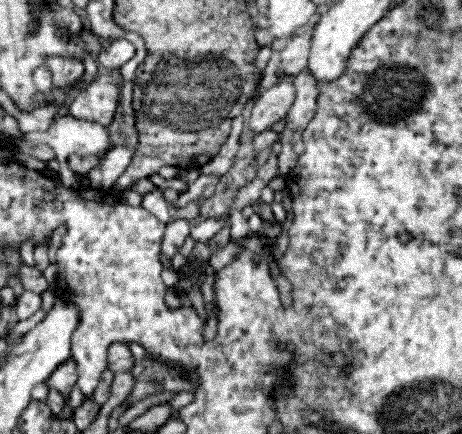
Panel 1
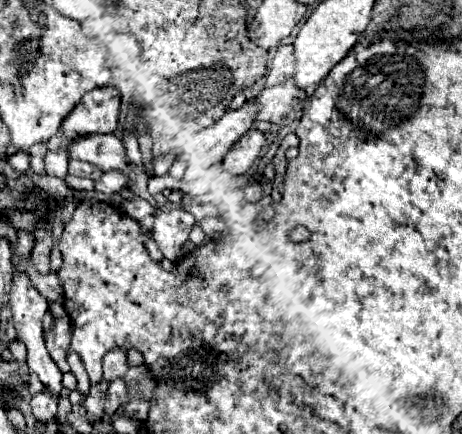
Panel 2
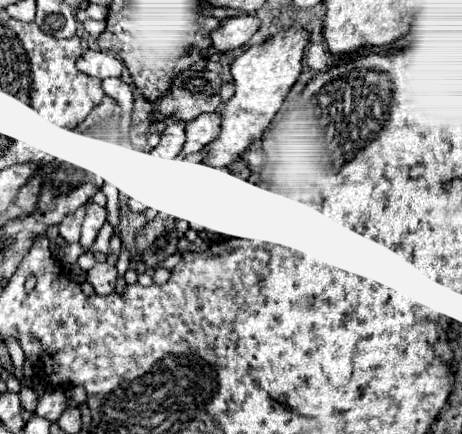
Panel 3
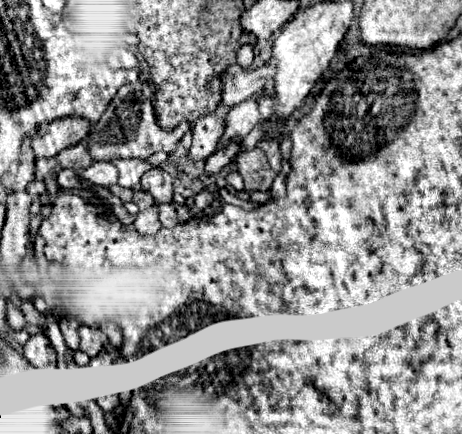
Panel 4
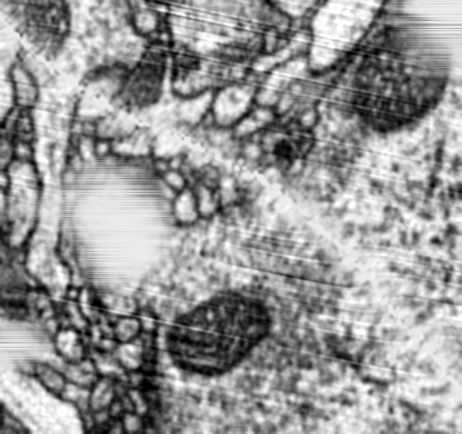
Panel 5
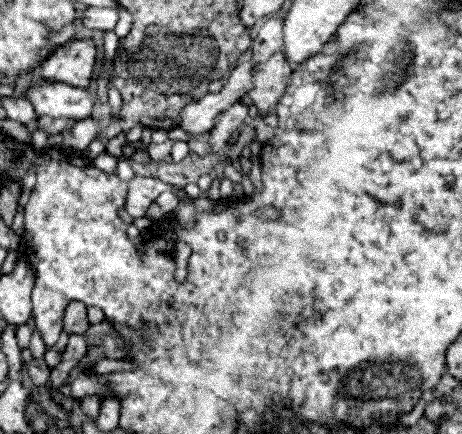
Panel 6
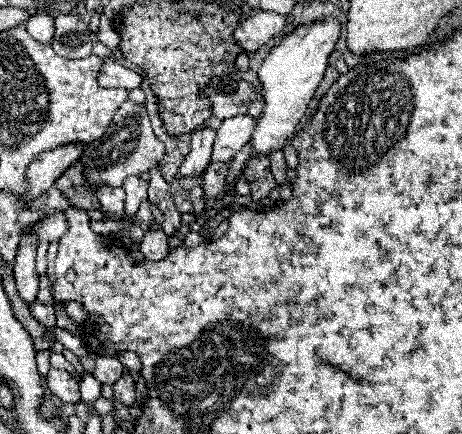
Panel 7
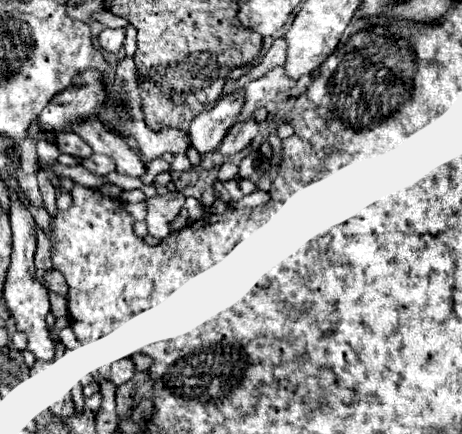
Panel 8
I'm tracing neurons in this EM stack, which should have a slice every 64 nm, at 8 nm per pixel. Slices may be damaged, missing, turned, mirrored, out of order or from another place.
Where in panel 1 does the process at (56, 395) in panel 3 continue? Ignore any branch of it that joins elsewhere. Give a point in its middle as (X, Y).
(120, 360)

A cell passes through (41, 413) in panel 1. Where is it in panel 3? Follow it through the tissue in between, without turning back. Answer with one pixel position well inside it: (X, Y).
(9, 408)

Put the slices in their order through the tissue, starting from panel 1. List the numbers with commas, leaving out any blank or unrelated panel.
1, 6, 2, 8, 5, 4, 7, 3

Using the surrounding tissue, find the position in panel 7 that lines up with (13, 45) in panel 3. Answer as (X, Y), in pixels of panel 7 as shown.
(30, 68)

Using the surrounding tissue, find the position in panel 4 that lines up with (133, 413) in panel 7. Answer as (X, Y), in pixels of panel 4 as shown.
(114, 414)

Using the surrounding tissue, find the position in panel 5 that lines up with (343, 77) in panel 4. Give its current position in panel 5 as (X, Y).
(369, 56)

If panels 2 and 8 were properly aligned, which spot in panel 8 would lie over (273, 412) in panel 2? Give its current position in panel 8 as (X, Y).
(290, 421)

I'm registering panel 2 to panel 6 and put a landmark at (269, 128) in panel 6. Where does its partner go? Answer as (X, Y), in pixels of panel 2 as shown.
(291, 150)

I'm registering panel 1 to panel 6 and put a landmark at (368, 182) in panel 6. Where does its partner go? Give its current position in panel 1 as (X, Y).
(393, 215)

